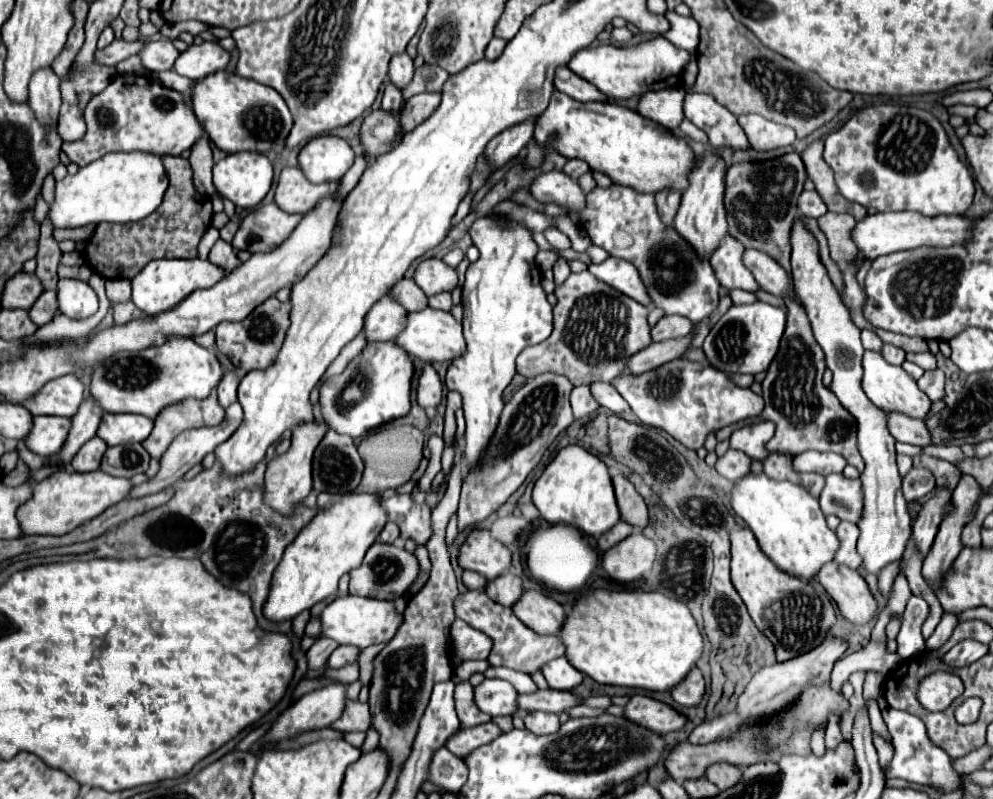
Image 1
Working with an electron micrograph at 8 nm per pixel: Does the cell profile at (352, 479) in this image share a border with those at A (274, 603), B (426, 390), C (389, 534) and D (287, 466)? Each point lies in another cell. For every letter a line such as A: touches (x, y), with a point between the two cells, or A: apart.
A: touches (347, 493)
B: apart
C: apart
D: touches (312, 458)

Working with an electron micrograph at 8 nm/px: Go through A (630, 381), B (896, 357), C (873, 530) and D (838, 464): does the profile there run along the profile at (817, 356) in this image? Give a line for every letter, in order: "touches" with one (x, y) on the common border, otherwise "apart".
A: touches (756, 415)
B: apart
C: touches (855, 423)
D: touches (824, 451)

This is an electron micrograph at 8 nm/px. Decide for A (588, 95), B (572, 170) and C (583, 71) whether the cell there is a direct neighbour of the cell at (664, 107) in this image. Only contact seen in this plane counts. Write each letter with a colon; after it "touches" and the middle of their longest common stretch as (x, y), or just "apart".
A: apart
B: apart
C: touches (660, 89)

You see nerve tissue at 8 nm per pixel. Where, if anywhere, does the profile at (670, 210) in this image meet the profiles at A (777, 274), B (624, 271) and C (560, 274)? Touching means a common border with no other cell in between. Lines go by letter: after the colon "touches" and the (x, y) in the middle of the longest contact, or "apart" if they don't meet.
A: apart
B: apart
C: apart

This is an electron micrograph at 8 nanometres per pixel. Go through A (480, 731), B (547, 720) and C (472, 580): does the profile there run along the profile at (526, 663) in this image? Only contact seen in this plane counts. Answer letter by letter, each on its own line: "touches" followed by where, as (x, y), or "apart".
A: apart
B: apart
C: touches (475, 590)

